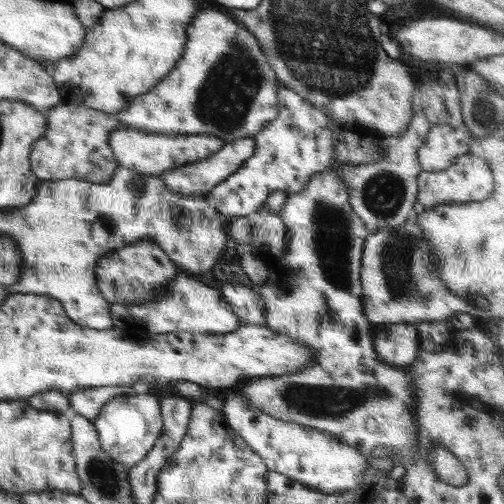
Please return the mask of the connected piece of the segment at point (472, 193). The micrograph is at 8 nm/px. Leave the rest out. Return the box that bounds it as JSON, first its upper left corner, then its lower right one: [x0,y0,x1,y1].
[417,150,494,208]

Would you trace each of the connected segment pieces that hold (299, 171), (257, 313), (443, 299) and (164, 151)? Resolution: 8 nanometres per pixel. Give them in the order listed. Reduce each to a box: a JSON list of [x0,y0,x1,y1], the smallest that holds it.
[[205,86,336,219],[221,282,266,325],[361,215,489,330],[108,126,225,177]]

